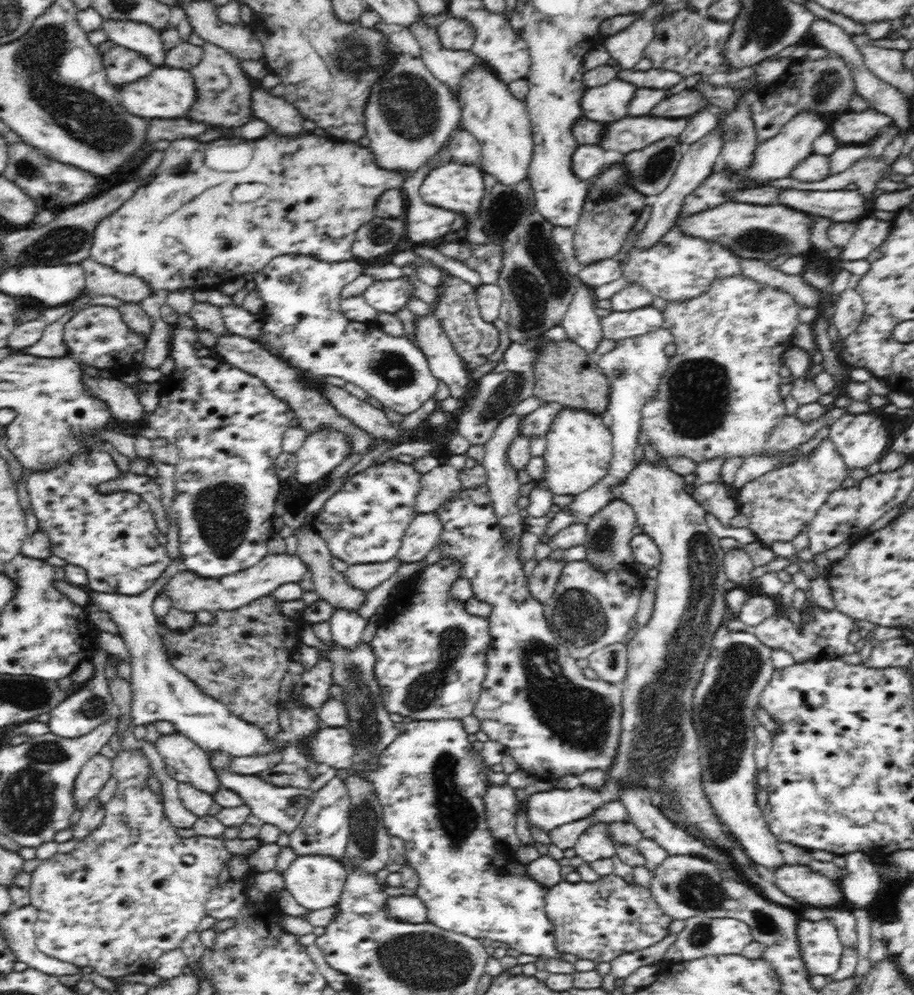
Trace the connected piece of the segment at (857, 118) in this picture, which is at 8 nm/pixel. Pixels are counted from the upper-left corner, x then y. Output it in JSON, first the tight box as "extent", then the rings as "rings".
{"extent":[832,107,893,144],"rings":[[[868,107],[861,112],[839,114],[832,124],[832,135],[840,144],[862,144],[872,141],[884,126],[893,124],[892,117]]]}

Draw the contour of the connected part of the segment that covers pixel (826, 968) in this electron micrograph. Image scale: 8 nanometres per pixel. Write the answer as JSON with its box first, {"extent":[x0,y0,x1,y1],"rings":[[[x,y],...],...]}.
{"extent":[797,918,844,978],"rings":[[[828,918],[820,922],[800,919],[797,926],[801,955],[809,974],[831,978],[840,968],[844,950],[836,927]]]}

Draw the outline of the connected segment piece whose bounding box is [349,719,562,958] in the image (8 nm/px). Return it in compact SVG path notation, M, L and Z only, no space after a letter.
M446 719L446 720L432 720L432 722L430 722L430 720L418 720L418 722L408 722L408 724L400 724L399 734L398 736L396 736L396 740L393 740L392 744L388 744L388 748L384 748L384 750L382 750L382 752L380 752L380 754L376 756L376 764L373 765L373 768L372 769L368 768L368 770L360 770L360 772L356 772L356 774L351 774L351 772L349 772L349 775L362 775L364 779L368 779L368 781L372 783L372 789L374 789L374 793L376 793L376 797L378 797L378 800L382 805L382 814L383 814L382 819L384 819L385 830L388 831L389 836L398 836L398 838L402 838L402 840L404 840L405 848L406 848L405 864L407 864L407 866L411 866L411 869L415 870L415 873L417 874L417 878L419 878L418 886L415 889L416 891L415 896L420 898L420 901L422 901L422 903L426 905L426 911L428 911L428 923L434 924L436 925L436 927L440 929L461 933L474 939L488 938L491 941L508 944L510 945L510 949L518 950L518 952L520 952L521 955L526 954L536 957L546 956L547 958L560 958L562 954L556 950L556 937L554 937L554 925L552 925L552 922L550 922L545 912L545 898L548 895L549 890L546 887L544 887L542 883L538 883L536 879L532 879L532 877L530 877L530 875L528 874L519 874L519 875L508 874L505 868L500 864L505 855L505 852L503 849L501 849L498 842L494 840L494 837L492 837L492 833L488 828L485 817L484 795L486 794L486 791L490 786L490 782L486 778L488 771L489 771L489 767L484 765L482 757L480 756L480 752L477 752L477 750L475 750L475 748L473 748L471 743L468 741L468 733L466 733L466 730L462 725L462 720Z

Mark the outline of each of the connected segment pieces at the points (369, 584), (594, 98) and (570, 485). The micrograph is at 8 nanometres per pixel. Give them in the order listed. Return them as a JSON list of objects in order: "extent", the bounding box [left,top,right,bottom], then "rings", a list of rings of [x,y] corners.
[{"extent":[342,558,402,593],"rings":[[[394,558],[384,563],[348,566],[348,569],[342,574],[346,577],[348,584],[352,584],[354,588],[368,593],[376,586],[380,586],[382,582],[386,582],[401,565],[402,561]]]},{"extent":[580,79,636,123],"rings":[[[615,79],[604,86],[584,88],[580,98],[580,109],[586,119],[610,123],[628,116],[628,104],[634,98],[636,86]]]},{"extent":[545,407,613,496],"rings":[[[564,407],[545,436],[547,453],[545,461],[545,482],[553,495],[577,496],[608,475],[613,456],[613,436],[604,422],[603,416],[597,416],[584,409]]]}]

